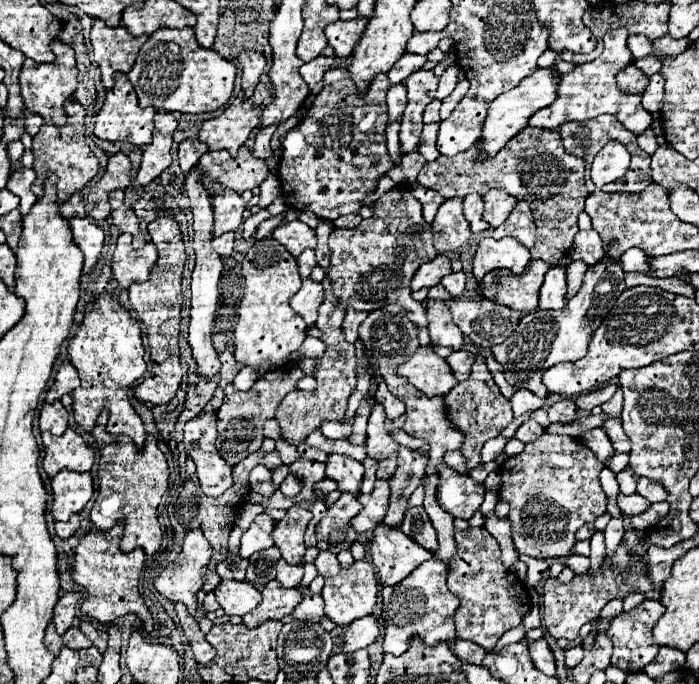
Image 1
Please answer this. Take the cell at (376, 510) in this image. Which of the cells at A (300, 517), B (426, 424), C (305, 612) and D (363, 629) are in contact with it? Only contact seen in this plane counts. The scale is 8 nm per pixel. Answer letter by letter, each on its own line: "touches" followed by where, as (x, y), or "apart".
A: apart
B: apart
C: apart
D: apart

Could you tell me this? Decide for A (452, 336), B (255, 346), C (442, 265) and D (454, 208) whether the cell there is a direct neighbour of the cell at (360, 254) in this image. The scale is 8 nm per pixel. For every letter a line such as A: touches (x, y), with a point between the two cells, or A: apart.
A: touches (425, 314)
B: apart
C: touches (417, 270)
D: touches (432, 240)

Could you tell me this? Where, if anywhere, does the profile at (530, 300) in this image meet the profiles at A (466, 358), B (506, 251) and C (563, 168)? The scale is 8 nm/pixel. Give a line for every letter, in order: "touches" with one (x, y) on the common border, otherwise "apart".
A: apart
B: touches (504, 268)
C: touches (542, 260)

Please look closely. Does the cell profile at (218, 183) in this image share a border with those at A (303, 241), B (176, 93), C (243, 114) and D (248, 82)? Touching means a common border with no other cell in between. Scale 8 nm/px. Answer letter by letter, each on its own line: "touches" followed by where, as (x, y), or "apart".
A: apart
B: apart
C: touches (227, 150)
D: apart

